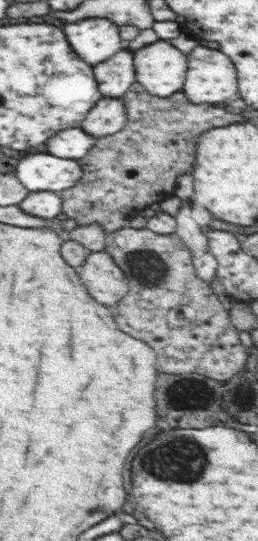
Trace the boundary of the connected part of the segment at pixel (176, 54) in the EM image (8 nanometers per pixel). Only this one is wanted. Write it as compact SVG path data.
M158 40L133 52L136 80L150 95L171 97L183 89L188 71L187 55Z

